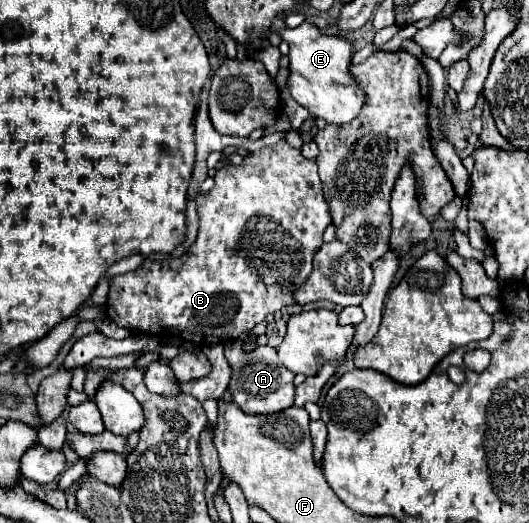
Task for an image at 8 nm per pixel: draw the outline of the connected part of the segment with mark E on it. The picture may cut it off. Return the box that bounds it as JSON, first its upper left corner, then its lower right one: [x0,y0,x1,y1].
[272,18,364,124]

